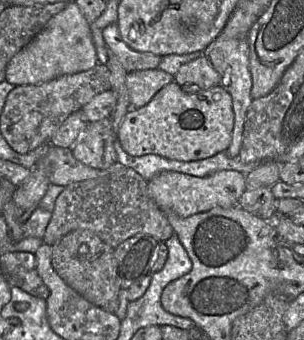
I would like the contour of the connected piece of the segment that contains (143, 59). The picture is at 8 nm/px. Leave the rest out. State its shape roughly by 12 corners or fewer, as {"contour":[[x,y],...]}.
{"contour":[[108,25],[103,39],[128,72],[157,69],[162,57],[132,50],[118,25]]}

